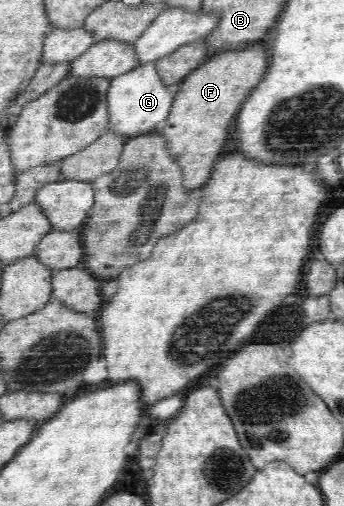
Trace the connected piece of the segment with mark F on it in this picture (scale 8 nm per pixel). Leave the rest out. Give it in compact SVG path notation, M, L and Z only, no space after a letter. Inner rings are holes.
M254 41L250 48L234 52L218 52L198 70L185 76L172 102L168 118L160 125L167 138L168 149L175 155L183 170L183 185L186 191L200 189L210 178L212 166L218 161L224 144L228 142L231 129L246 98L252 94L270 64L270 54L260 42Z

